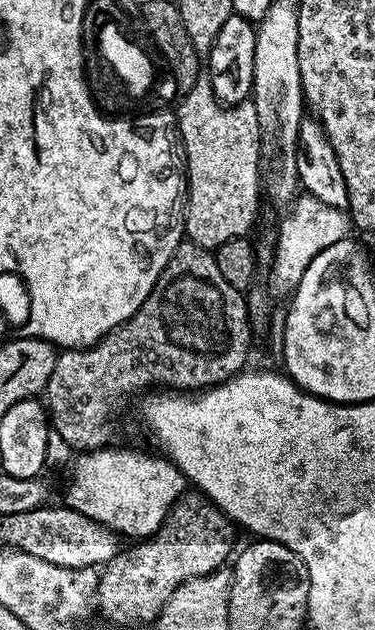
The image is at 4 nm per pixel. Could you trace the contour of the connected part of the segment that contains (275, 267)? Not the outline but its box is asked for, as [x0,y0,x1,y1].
[267,193,354,296]

